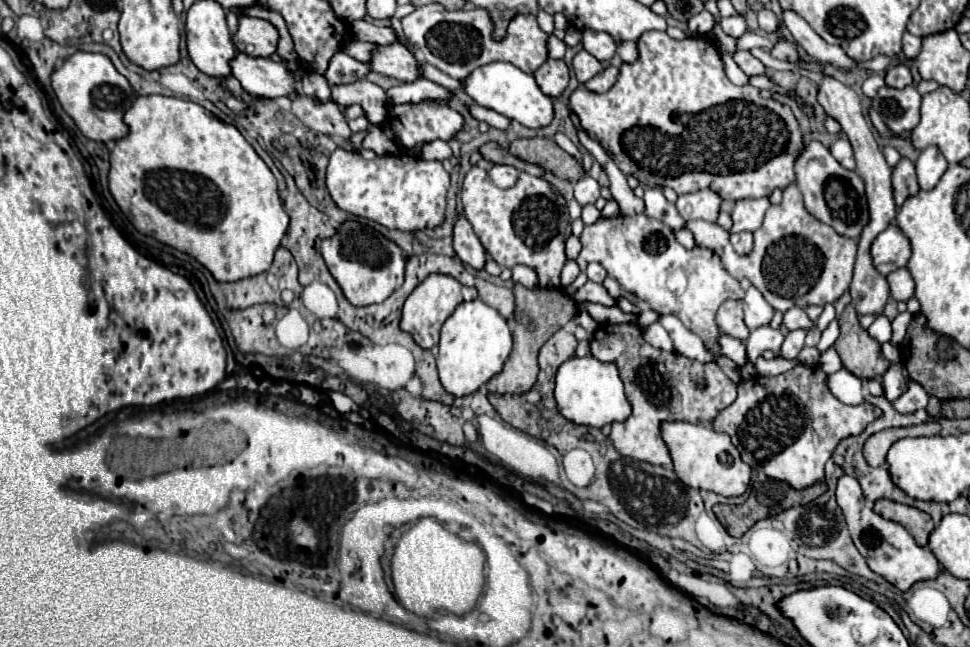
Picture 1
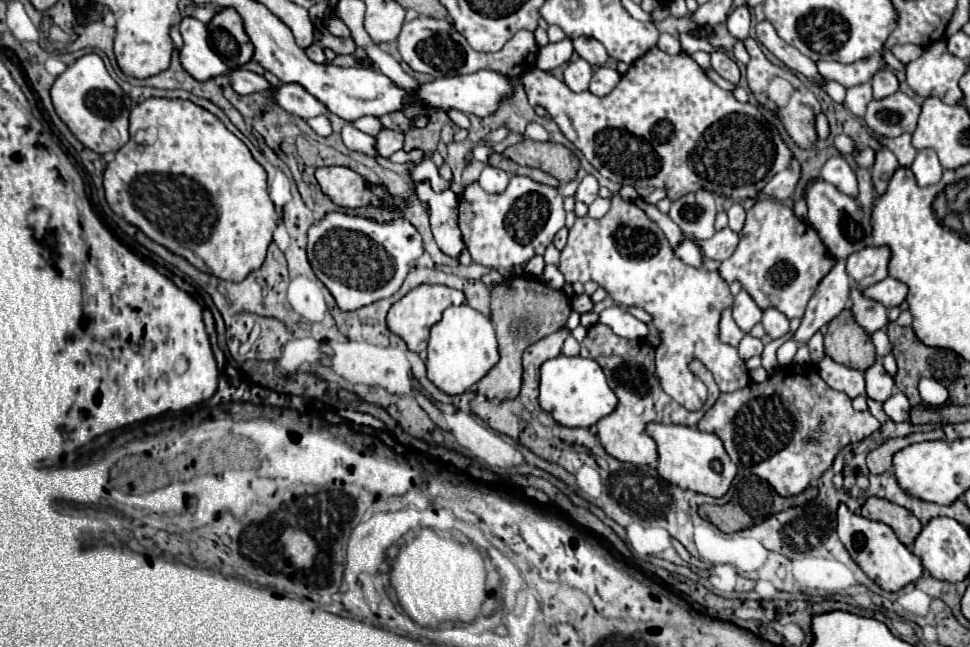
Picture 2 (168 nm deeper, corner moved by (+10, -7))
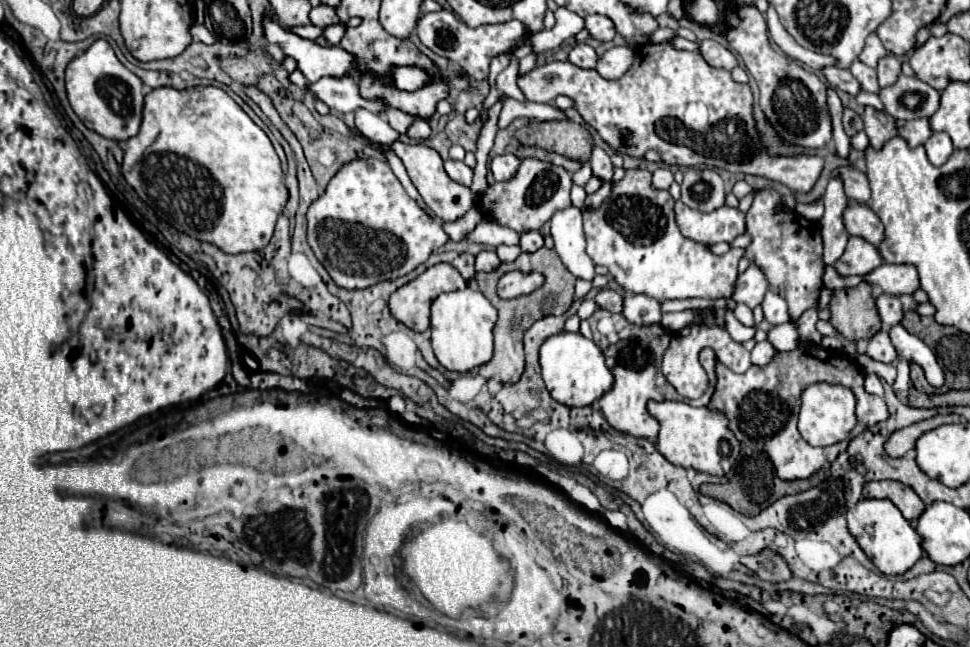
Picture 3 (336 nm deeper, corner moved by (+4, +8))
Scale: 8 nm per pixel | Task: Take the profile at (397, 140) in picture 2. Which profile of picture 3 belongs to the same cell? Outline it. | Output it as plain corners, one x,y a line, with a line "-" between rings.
414,120
406,132
408,138
416,140
416,138
428,138
430,136
430,126
426,120

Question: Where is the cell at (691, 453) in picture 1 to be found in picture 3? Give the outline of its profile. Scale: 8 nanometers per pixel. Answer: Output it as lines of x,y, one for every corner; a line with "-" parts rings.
650,402
648,412
660,422
658,452
672,464
682,468
694,468
714,476
724,476
740,452
740,444
734,432
728,428
726,416
710,408
696,408
684,402

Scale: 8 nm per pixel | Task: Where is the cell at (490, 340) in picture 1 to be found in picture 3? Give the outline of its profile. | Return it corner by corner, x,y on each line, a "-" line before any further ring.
472,286
442,294
432,304
432,348
438,362
450,372
470,372
492,358
492,330
498,310
492,302

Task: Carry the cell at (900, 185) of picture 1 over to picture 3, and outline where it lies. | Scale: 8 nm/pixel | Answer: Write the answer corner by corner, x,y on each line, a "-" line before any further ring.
868,106
862,120
864,120
864,132
868,134
870,146
874,150
882,150
882,146
890,138
896,136
896,120
882,110
876,110
876,108

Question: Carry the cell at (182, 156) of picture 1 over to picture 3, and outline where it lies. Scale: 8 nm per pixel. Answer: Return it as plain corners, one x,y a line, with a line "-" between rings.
162,86
146,94
140,132
126,142
122,176
128,186
152,206
162,222
168,222
178,232
196,240
214,244
224,254
264,250
288,202
280,160
268,136
222,88
216,86
194,86
186,90

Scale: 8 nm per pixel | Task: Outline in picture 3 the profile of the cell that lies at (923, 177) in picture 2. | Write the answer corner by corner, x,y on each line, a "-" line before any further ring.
934,132
934,134
926,140
924,148
926,148
928,160
930,160
934,166
946,164
946,160
950,158
950,154
952,154
952,150
954,150
954,148
952,148
952,140
950,140
950,136
946,136
946,132

